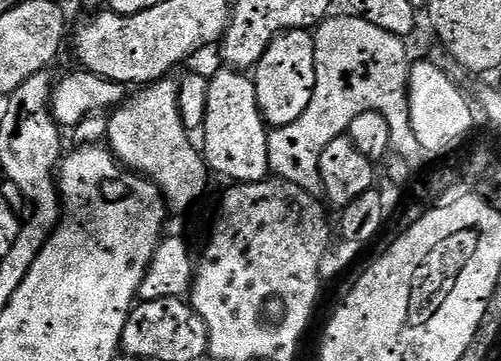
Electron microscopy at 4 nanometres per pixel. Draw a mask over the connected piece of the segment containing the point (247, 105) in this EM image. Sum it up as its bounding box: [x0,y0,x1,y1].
[202,68,269,184]

